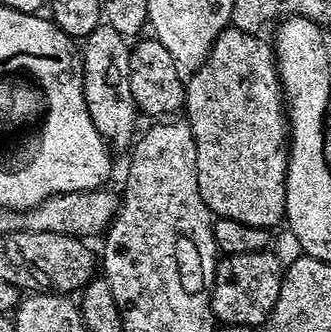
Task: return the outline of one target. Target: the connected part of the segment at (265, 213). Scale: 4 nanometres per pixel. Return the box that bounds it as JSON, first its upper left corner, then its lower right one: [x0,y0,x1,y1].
[184,29,288,229]

